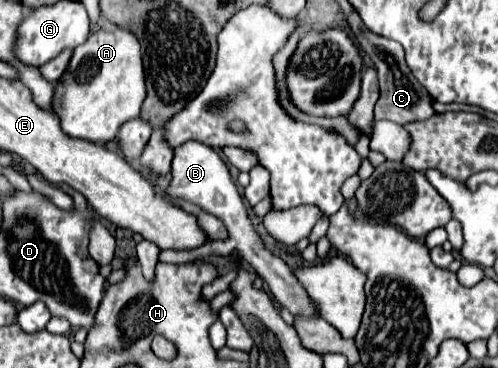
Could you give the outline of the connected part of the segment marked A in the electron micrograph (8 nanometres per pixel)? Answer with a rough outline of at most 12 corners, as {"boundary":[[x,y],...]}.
{"boundary":[[99,29],[73,49],[51,105],[105,145],[145,101],[141,45]]}

